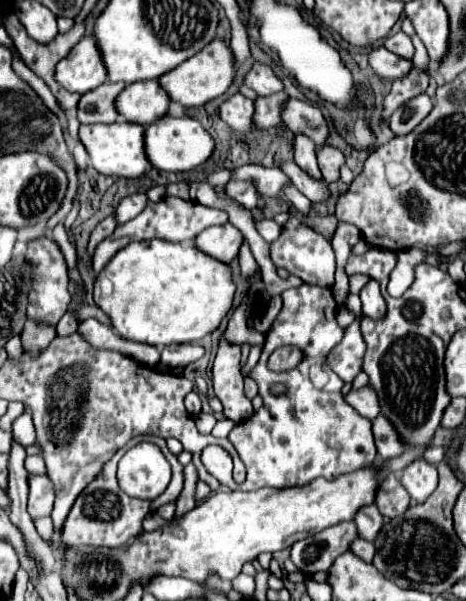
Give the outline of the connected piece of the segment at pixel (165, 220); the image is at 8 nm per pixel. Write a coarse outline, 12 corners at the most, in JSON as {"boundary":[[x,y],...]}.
{"boundary":[[164,197],[118,225],[92,255],[92,273],[142,239],[192,241],[226,212]]}

